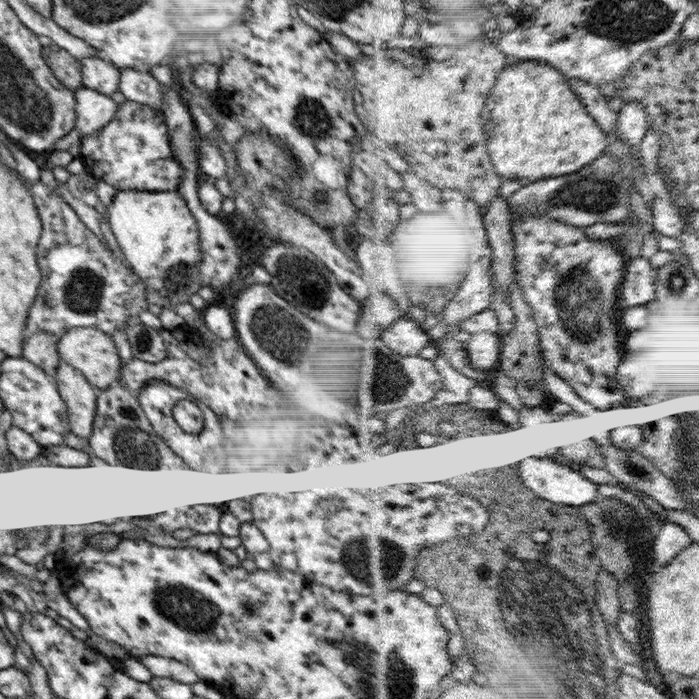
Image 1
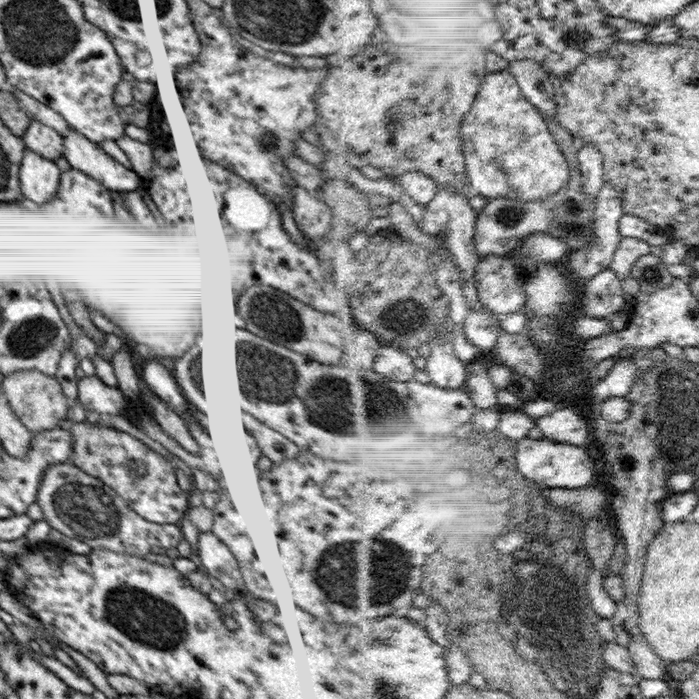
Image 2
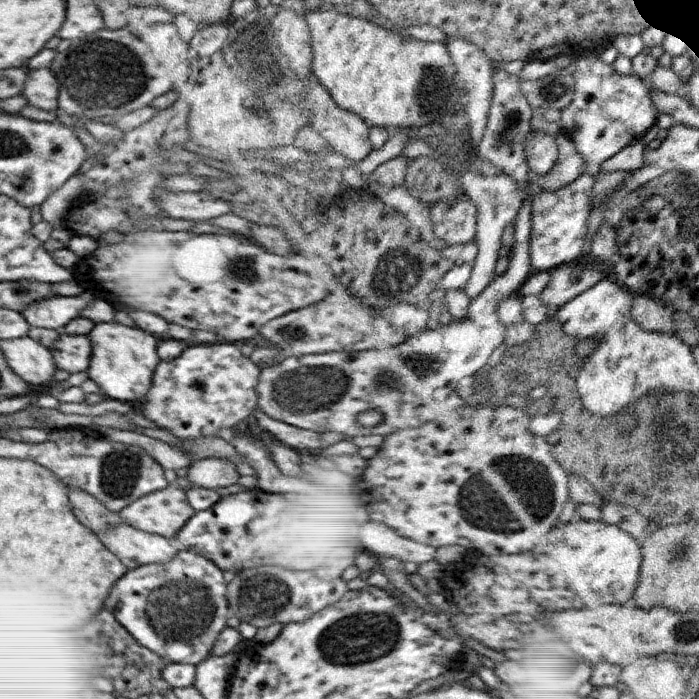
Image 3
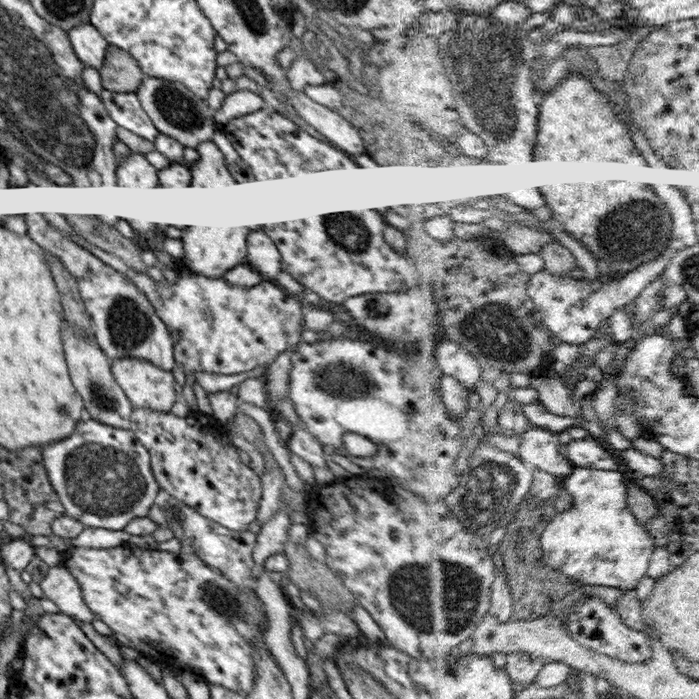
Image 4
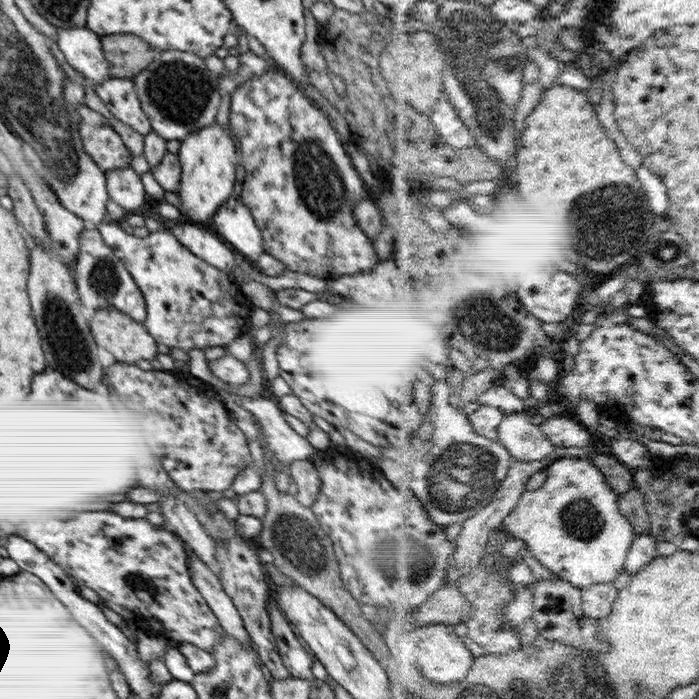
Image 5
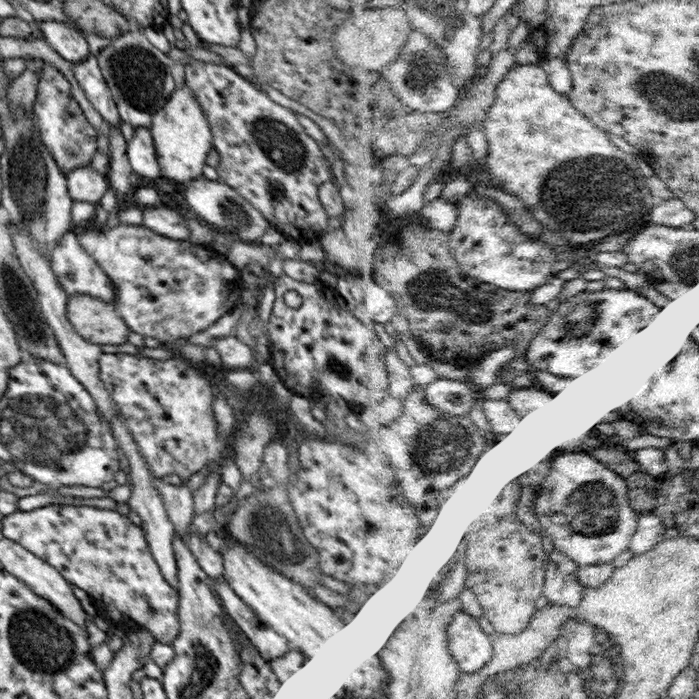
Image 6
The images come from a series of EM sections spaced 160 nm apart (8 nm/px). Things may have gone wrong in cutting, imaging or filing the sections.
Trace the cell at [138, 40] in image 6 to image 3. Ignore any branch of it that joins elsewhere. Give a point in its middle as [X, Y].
[13, 295]

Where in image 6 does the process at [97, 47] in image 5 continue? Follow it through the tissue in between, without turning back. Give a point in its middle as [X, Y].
[65, 39]

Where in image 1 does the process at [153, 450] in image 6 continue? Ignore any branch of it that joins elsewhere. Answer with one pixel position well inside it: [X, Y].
[206, 455]

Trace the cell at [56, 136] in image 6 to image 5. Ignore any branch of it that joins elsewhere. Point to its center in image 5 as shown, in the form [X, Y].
[101, 141]

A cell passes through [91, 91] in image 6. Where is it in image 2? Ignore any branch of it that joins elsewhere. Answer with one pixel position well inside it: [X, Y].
[41, 139]

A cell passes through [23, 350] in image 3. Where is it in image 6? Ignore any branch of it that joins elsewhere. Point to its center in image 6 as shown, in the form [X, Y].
[83, 182]

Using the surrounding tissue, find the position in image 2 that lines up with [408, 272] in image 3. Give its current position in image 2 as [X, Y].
[423, 328]

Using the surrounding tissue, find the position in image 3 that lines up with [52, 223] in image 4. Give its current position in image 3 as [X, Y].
[3, 440]

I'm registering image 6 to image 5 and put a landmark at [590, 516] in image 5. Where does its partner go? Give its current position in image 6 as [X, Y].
[600, 509]

